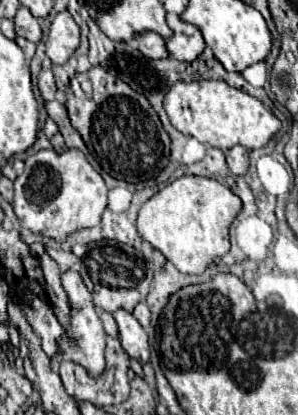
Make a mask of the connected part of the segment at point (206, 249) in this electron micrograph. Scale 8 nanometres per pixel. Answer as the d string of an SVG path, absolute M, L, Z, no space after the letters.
M181 176L175 182L159 190L151 200L141 206L137 218L137 230L143 240L151 242L169 262L173 262L183 274L203 274L203 270L215 260L229 252L229 226L241 212L241 200L221 182L199 176Z

